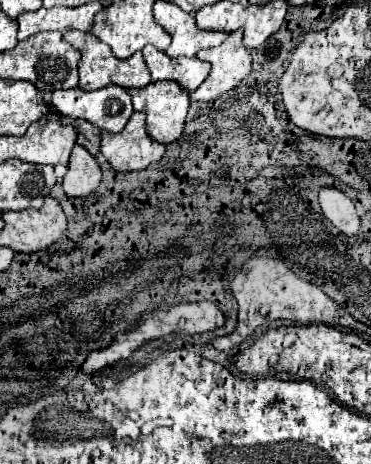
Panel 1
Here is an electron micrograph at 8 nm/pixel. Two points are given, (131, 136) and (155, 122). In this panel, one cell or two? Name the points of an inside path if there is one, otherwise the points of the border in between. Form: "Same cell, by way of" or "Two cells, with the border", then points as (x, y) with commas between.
Two cells, with the border (135, 112), (143, 112), (143, 114), (146, 114), (146, 133), (150, 135), (152, 139), (155, 139), (158, 143), (164, 144), (166, 146)

